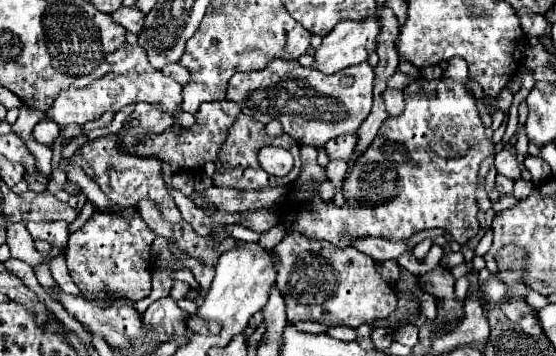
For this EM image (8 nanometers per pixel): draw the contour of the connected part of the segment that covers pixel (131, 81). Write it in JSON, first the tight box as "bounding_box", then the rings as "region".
{"bounding_box":[48,43,182,127],"region":[[[126,43],[116,53],[110,55],[110,63],[112,63],[112,73],[104,75],[102,79],[96,79],[92,83],[92,87],[86,87],[86,89],[70,87],[58,95],[58,99],[54,101],[54,107],[48,111],[48,117],[52,117],[58,123],[58,127],[72,125],[72,123],[84,125],[88,121],[98,119],[104,111],[108,111],[108,109],[118,111],[118,109],[130,105],[132,101],[134,103],[148,101],[166,113],[178,115],[180,105],[182,105],[182,95],[180,95],[182,85],[178,85],[174,79],[164,77],[160,71],[150,67],[146,51],[142,47]]]}

